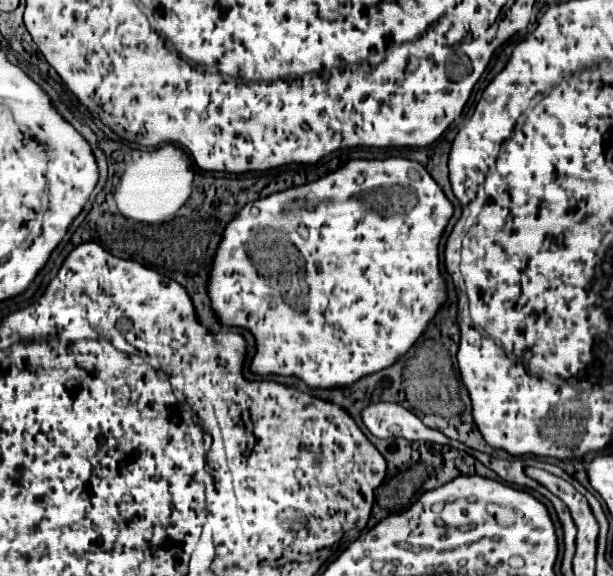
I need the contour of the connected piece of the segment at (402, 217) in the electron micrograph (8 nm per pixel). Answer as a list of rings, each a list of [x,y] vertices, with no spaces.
[[[392,157],[384,161],[348,161],[338,171],[312,181],[302,187],[288,189],[284,193],[274,193],[266,199],[258,199],[246,205],[234,221],[226,227],[224,239],[214,257],[214,269],[210,273],[208,295],[212,301],[212,309],[224,325],[242,327],[252,331],[256,337],[256,355],[252,359],[250,369],[266,375],[296,375],[306,381],[310,387],[338,387],[350,385],[368,373],[376,373],[384,367],[390,367],[396,357],[408,353],[408,349],[416,343],[416,339],[424,333],[430,319],[436,315],[440,305],[446,299],[446,283],[438,269],[438,241],[440,235],[452,217],[454,207],[444,197],[438,183],[428,175],[428,171],[416,161]]]

